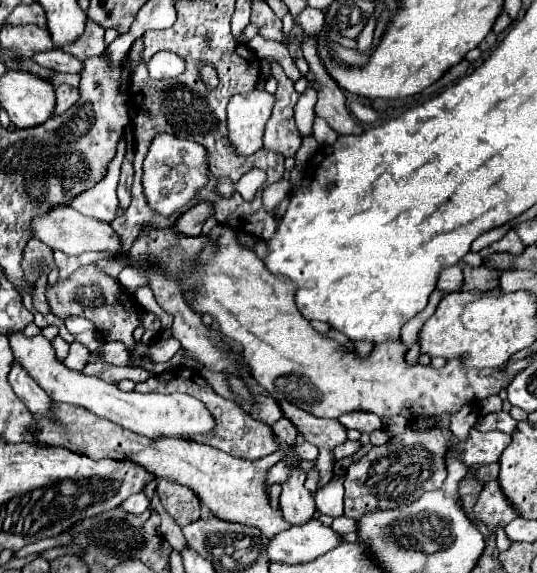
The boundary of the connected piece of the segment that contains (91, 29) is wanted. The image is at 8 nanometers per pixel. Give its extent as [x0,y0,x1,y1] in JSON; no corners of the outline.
[61,18,105,62]

